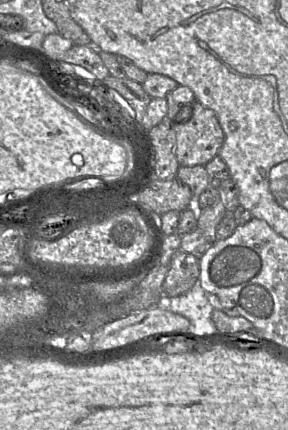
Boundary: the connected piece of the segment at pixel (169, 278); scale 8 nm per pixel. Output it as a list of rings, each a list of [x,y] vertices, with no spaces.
[[[177,251],[163,283],[163,297],[174,298],[189,291],[199,279],[199,257]]]

